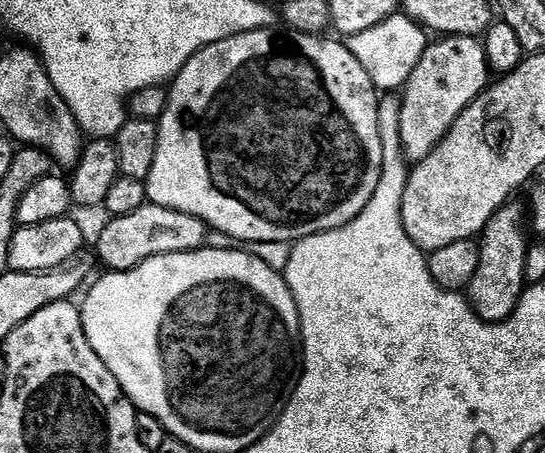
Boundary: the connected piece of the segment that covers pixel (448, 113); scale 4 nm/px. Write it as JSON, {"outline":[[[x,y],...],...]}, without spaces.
{"outline":[[[448,35],[426,45],[424,54],[403,85],[404,98],[401,96],[398,101],[400,148],[404,150],[405,162],[415,163],[426,159],[426,155],[436,149],[458,115],[462,115],[462,111],[489,88],[488,73],[488,56],[482,51],[481,42],[477,38]]]}

